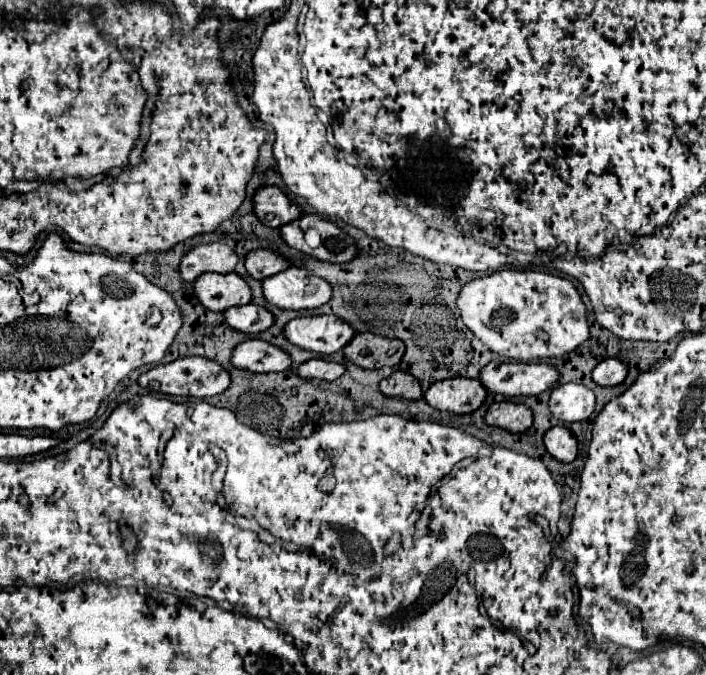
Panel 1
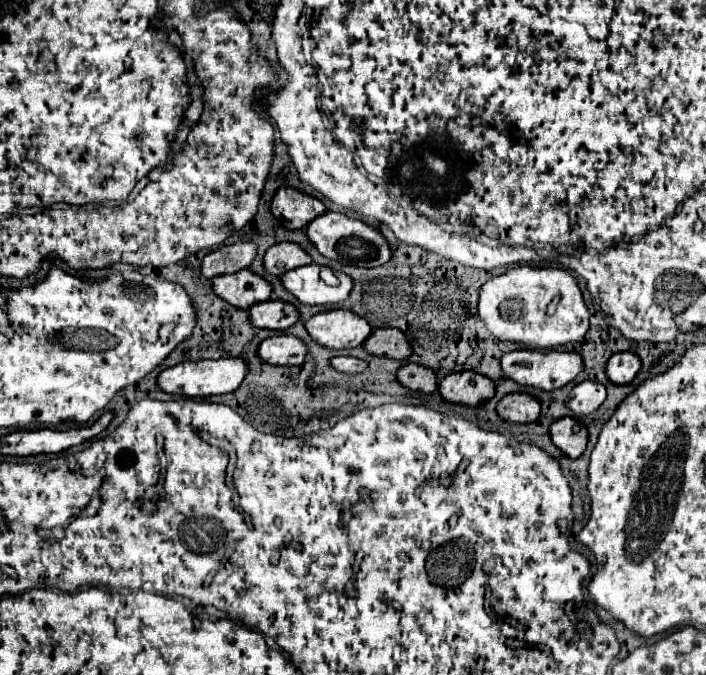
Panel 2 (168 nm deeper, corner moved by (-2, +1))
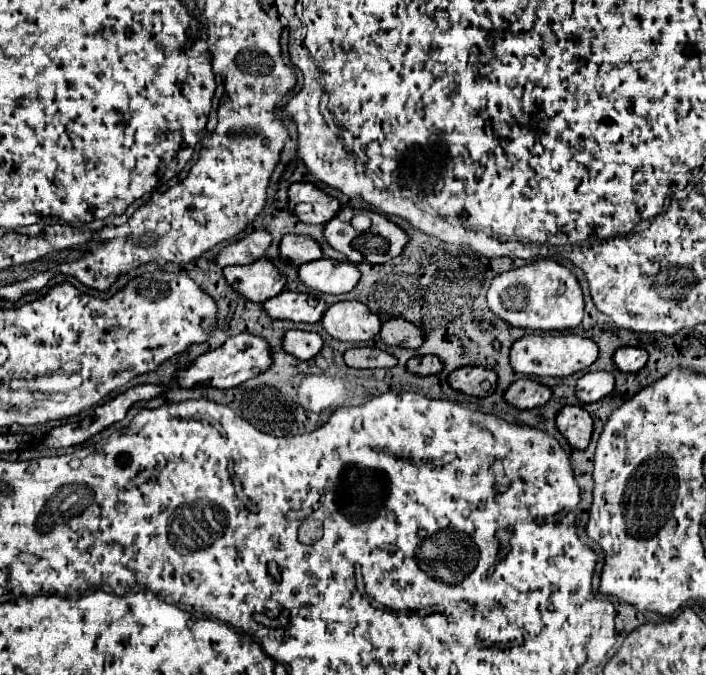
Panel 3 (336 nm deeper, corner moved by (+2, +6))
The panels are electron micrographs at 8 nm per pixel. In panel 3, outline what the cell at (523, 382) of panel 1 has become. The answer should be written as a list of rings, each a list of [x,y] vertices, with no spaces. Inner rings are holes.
[[[525,335],[511,347],[511,367],[527,377],[567,377],[587,369],[597,359],[597,345],[579,335]]]

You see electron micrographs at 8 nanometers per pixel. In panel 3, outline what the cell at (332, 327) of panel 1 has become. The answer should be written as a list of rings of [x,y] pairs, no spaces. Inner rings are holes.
[[[359,301],[333,303],[323,313],[321,325],[333,339],[339,341],[369,341],[381,329],[379,317]]]

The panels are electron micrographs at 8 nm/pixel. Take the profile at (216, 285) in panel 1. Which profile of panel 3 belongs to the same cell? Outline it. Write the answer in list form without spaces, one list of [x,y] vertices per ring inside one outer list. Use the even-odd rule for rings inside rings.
[[[257,259],[249,265],[235,265],[223,269],[227,283],[243,297],[255,303],[263,303],[279,295],[285,287],[285,279],[279,275],[275,265],[267,259]]]

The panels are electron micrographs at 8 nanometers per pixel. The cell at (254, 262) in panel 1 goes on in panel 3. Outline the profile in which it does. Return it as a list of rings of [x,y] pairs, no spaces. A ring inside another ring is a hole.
[[[285,235],[279,243],[279,257],[285,259],[289,265],[299,267],[323,255],[321,255],[321,247],[317,241],[309,237],[299,237],[299,235]]]

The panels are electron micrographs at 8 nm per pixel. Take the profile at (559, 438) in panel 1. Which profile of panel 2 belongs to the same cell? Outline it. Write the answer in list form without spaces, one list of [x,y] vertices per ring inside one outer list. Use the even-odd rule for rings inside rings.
[[[559,418],[551,424],[551,440],[559,446],[569,458],[579,458],[585,452],[589,432],[579,418]]]

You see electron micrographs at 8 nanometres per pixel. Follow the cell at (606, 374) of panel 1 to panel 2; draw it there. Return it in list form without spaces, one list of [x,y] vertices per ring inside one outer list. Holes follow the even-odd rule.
[[[633,352],[613,354],[607,362],[607,376],[613,384],[629,384],[641,368],[641,360]]]

